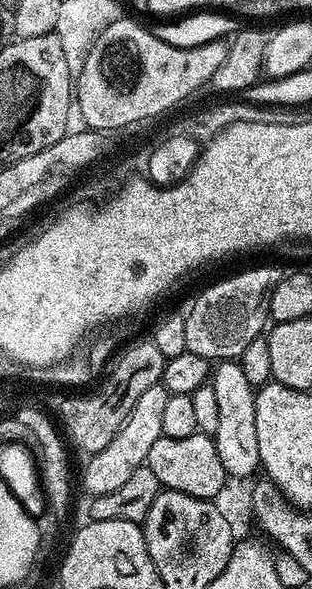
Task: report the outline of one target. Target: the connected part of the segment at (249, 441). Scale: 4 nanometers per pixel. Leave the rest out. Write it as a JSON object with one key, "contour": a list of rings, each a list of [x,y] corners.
{"contour":[[[220,360],[211,370],[209,383],[217,395],[217,431],[213,434],[217,455],[221,455],[221,467],[225,467],[228,478],[254,478],[261,469],[261,450],[257,444],[256,386],[245,379],[238,360]]]}

